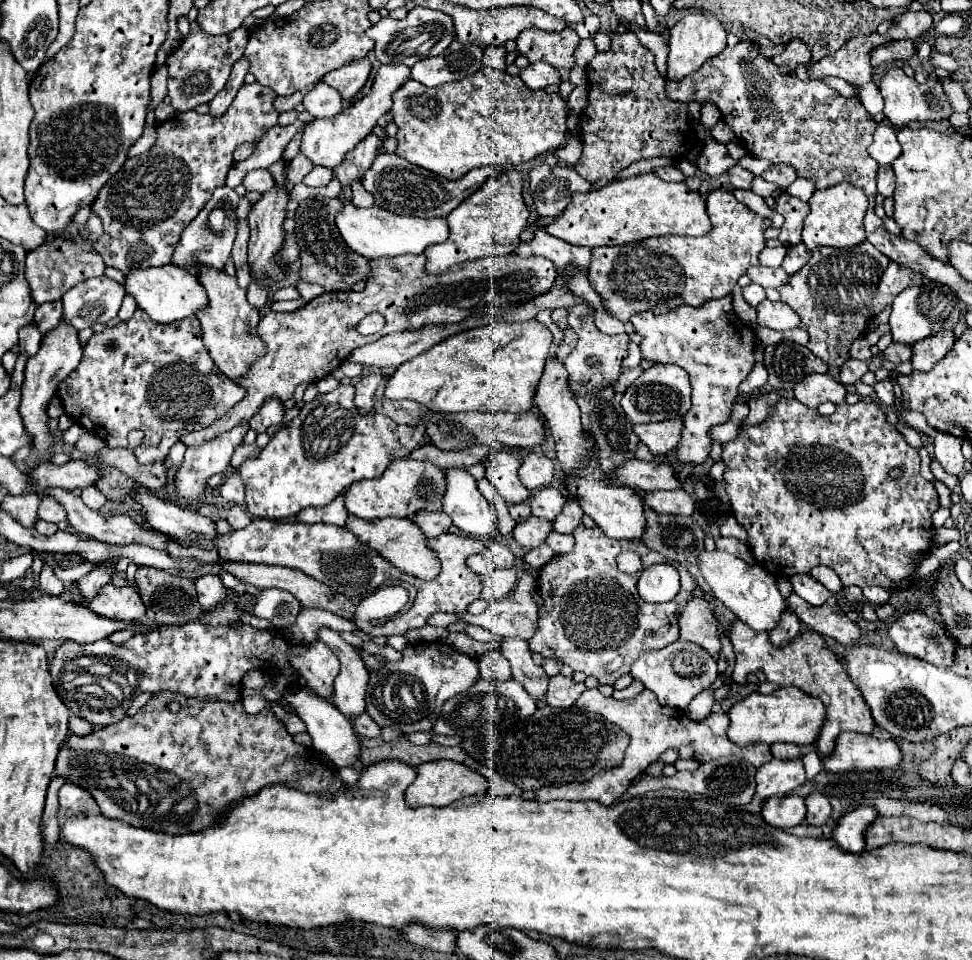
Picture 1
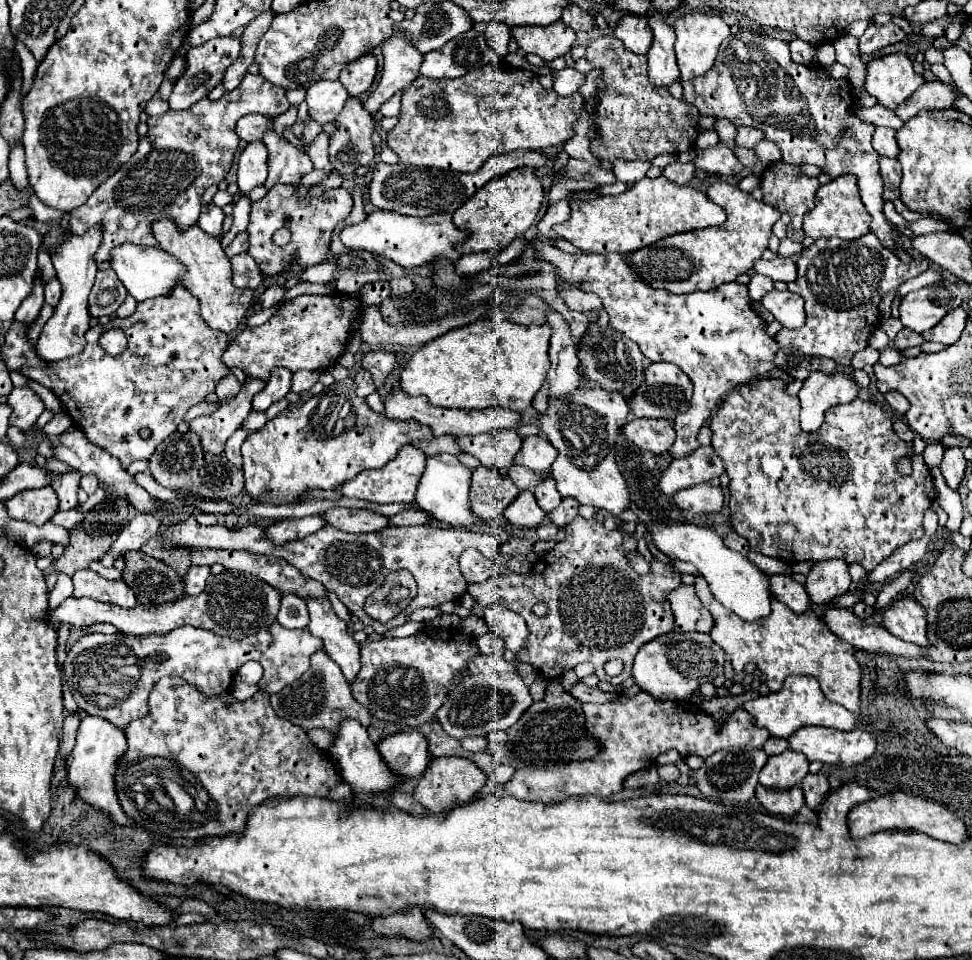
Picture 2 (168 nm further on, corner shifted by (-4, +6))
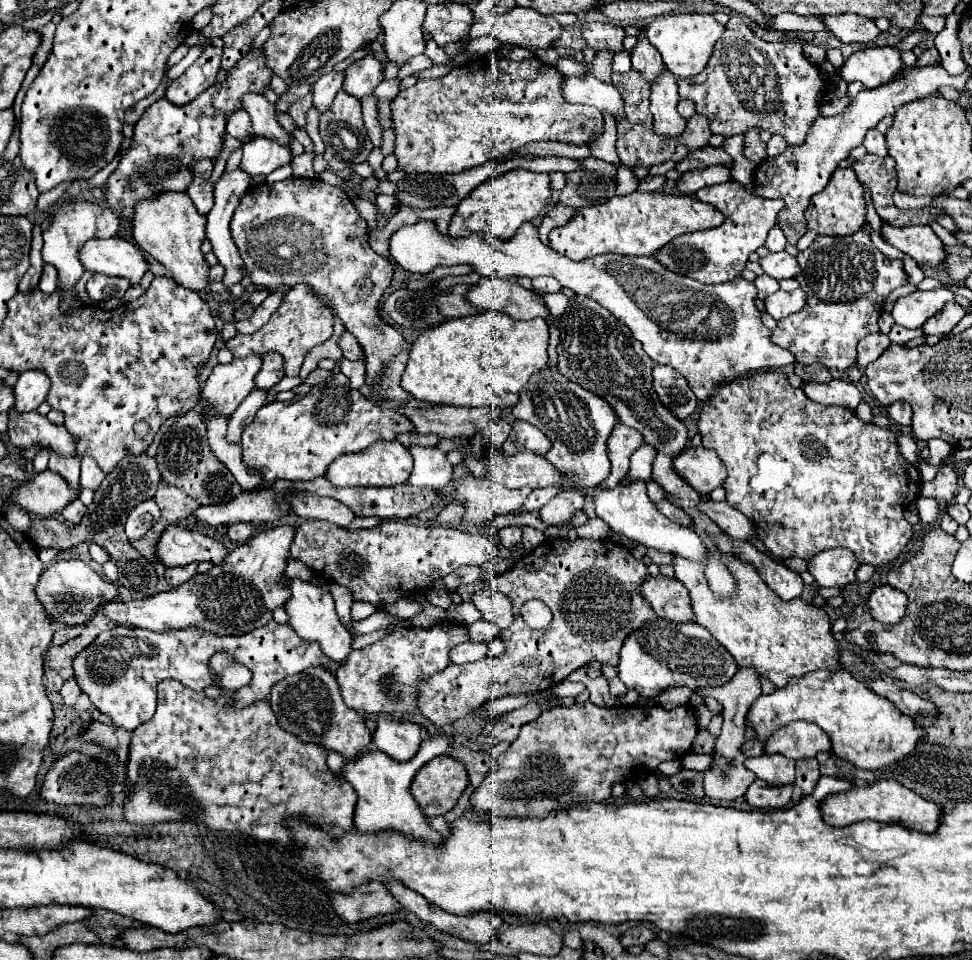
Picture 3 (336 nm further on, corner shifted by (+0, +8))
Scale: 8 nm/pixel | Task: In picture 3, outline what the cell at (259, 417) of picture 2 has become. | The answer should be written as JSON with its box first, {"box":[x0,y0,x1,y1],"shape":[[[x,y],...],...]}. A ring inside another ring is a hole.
{"box":[265,376,301,404],"shape":[[[285,376],[279,382],[279,384],[275,385],[273,388],[271,388],[268,391],[268,395],[267,395],[265,404],[275,401],[276,394],[279,393],[280,391],[292,390],[294,387],[296,387],[299,384],[301,384],[301,379],[299,378],[299,376],[297,376],[297,377]]]}

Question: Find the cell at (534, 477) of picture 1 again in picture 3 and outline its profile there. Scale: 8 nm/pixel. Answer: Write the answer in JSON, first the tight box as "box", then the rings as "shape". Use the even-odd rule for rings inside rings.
{"box":[503,420,551,454],"shape":[[[513,420],[513,430],[503,444],[503,452],[519,452],[523,448],[535,454],[547,454],[551,448],[551,440],[533,424],[525,420]]]}

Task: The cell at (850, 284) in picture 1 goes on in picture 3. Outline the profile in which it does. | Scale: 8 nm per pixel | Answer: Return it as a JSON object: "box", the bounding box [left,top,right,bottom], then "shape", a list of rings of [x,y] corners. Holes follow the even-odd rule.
{"box":[773,230,909,370],"shape":[[[857,230],[851,236],[817,236],[815,242],[797,254],[797,262],[801,266],[801,274],[797,276],[797,282],[807,292],[807,304],[803,310],[781,318],[777,322],[777,328],[773,330],[773,342],[793,352],[799,364],[823,364],[829,370],[849,370],[855,366],[857,360],[857,344],[867,334],[879,332],[877,320],[883,312],[883,300],[891,290],[897,286],[903,286],[909,282],[909,276],[903,268],[901,260],[889,260],[885,254],[881,254],[869,234],[865,230]]]}

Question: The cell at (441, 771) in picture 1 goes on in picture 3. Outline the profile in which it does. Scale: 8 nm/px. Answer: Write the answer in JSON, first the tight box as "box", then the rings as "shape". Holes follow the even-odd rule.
{"box":[411,756,467,816],"shape":[[[439,756],[415,774],[411,794],[425,816],[443,816],[457,804],[467,784],[465,764],[453,756]]]}

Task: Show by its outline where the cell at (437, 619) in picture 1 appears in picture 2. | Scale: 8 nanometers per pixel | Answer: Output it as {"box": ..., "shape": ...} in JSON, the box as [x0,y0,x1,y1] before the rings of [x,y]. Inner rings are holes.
{"box":[409,608,441,622],"shape":[[[419,608],[419,610],[415,610],[415,612],[411,614],[409,620],[429,622],[429,620],[433,620],[433,618],[437,618],[437,616],[441,616],[441,610],[437,610],[437,608]]]}

